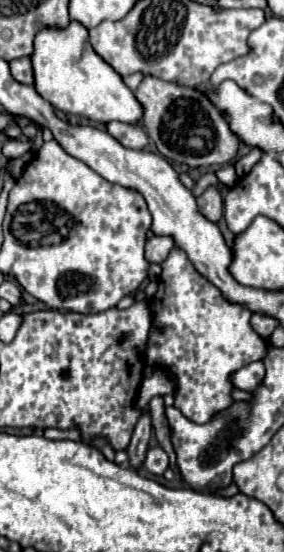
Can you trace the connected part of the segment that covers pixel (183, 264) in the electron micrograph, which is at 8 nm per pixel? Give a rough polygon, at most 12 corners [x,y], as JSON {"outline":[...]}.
{"outline":[[171,250],[149,302],[147,362],[205,424],[229,374],[263,360],[249,308]]}

